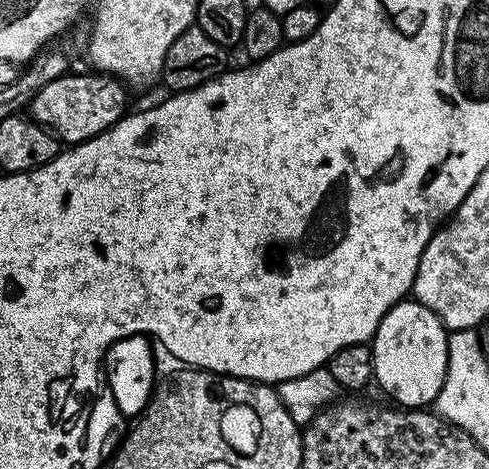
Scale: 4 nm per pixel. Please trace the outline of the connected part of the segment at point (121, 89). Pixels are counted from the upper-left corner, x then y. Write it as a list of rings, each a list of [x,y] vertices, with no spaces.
[[[101,71],[90,72],[94,73],[66,72],[36,91],[28,106],[28,113],[33,121],[49,129],[59,142],[67,146],[79,145],[81,141],[99,137],[105,129],[113,127],[128,113],[127,86],[113,75]]]

